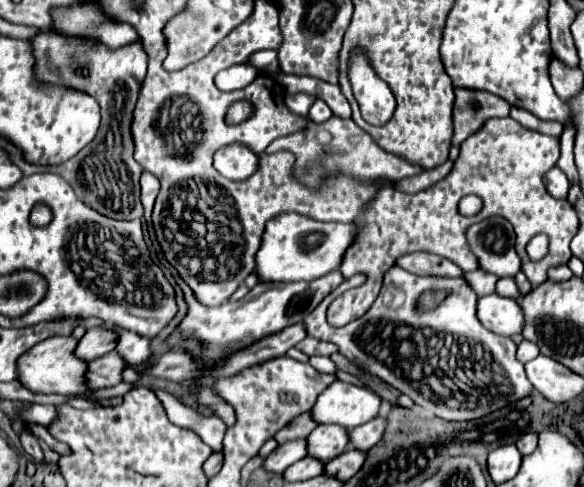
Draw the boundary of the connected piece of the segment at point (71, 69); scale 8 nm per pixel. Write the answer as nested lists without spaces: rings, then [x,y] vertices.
[[[40,33],[36,37],[30,37],[32,49],[34,49],[34,77],[38,77],[38,85],[48,85],[48,83],[60,83],[66,81],[68,85],[64,87],[72,87],[76,91],[84,91],[90,97],[94,97],[100,105],[100,113],[102,113],[102,121],[100,121],[100,129],[98,135],[94,137],[94,141],[90,145],[86,145],[78,155],[70,157],[70,161],[64,161],[62,165],[54,165],[54,167],[40,167],[40,165],[24,165],[22,171],[24,175],[34,175],[34,173],[56,173],[62,175],[72,189],[76,191],[76,195],[90,207],[94,207],[96,211],[100,211],[106,217],[112,219],[136,219],[142,217],[144,209],[142,209],[142,201],[140,201],[140,175],[142,175],[142,167],[138,165],[138,161],[134,161],[134,139],[130,133],[130,125],[132,125],[132,111],[134,111],[144,75],[146,75],[146,53],[142,49],[140,43],[132,43],[126,47],[120,47],[116,51],[108,49],[104,43],[96,43],[94,47],[86,47],[82,43],[74,43],[68,41],[68,37],[60,37],[58,33]]]

